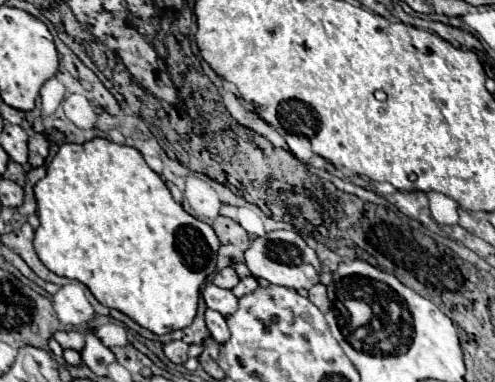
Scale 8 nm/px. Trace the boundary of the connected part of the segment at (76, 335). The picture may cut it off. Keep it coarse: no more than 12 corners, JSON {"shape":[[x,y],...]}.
{"shape":[[58,330],[54,338],[62,348],[82,350],[84,336],[78,330]]}

